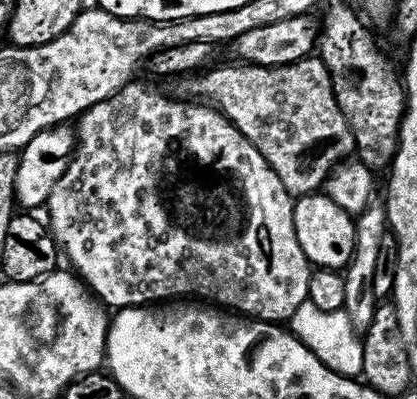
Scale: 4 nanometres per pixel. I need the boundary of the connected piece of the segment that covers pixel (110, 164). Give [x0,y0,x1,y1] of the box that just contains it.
[45,80,312,323]

